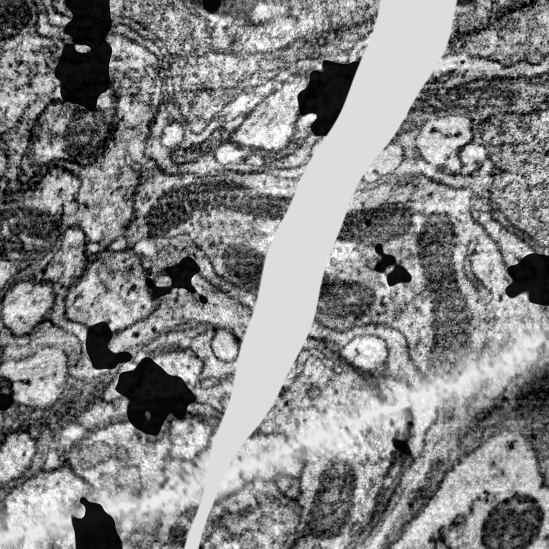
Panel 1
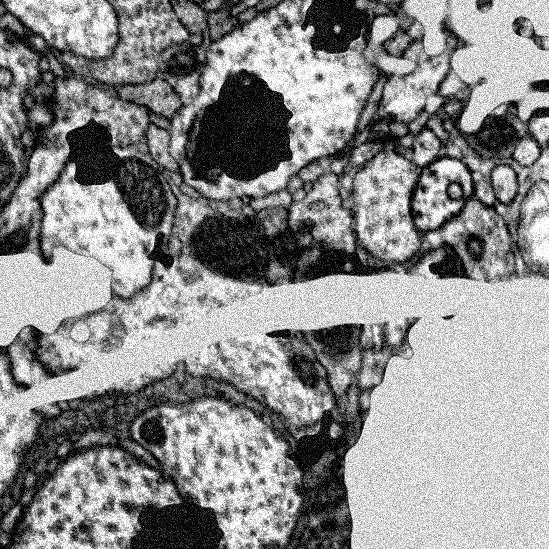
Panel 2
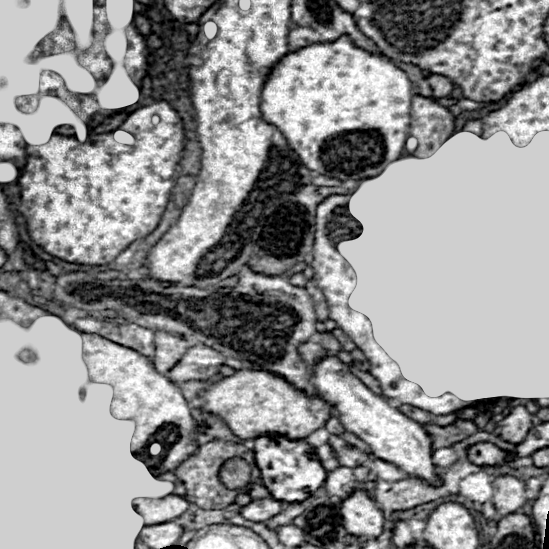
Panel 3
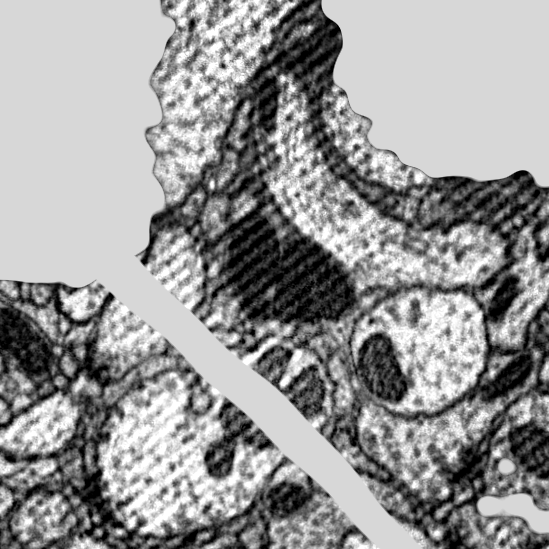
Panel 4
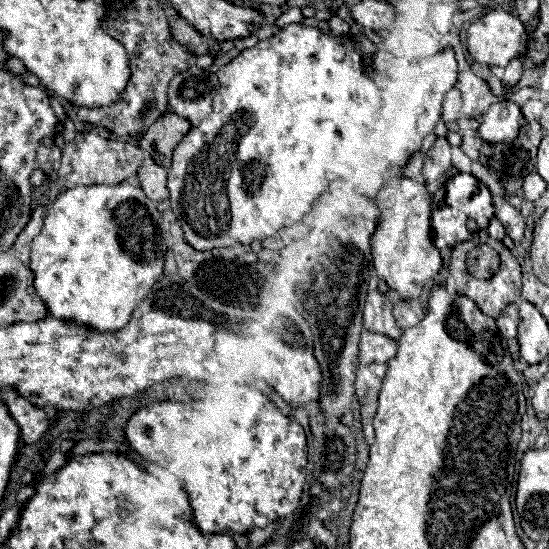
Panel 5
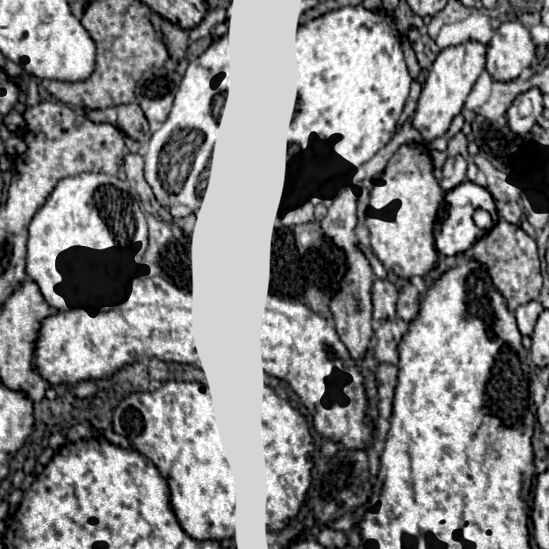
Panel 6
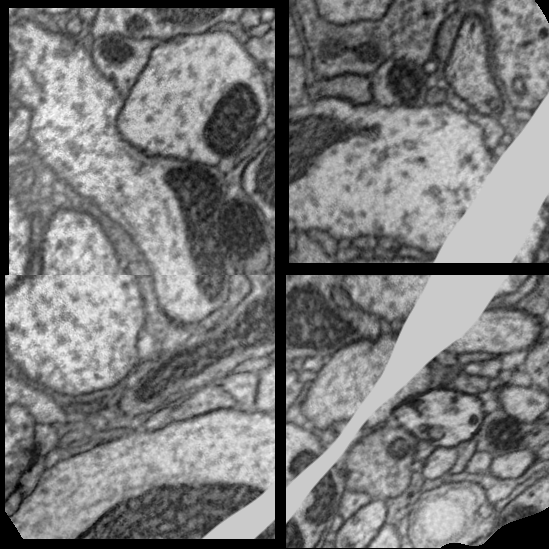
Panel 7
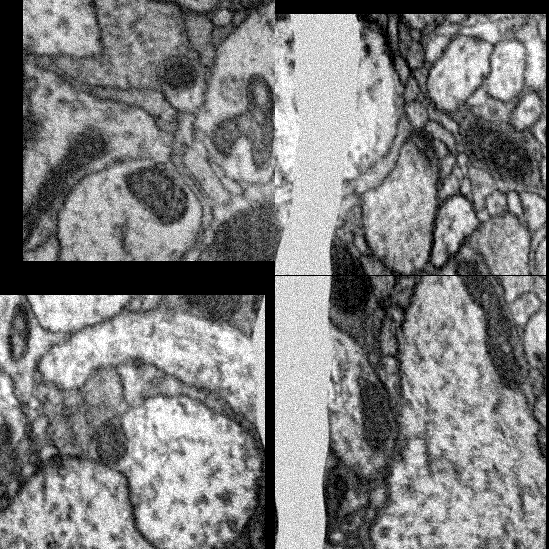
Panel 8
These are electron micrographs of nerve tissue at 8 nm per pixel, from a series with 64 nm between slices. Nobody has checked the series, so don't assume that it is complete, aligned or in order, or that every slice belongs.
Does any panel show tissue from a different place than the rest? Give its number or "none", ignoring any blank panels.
1

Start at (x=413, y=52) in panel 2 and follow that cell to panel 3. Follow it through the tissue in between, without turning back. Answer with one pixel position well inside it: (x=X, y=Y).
(x=392, y=436)

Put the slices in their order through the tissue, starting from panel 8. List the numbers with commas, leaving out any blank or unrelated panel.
8, 4, 6, 2, 5, 3, 7

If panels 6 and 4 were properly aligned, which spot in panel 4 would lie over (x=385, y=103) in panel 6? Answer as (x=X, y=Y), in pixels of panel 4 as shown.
(x=128, y=423)

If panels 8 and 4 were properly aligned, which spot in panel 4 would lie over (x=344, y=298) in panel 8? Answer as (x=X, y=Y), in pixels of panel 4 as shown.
(x=256, y=225)

